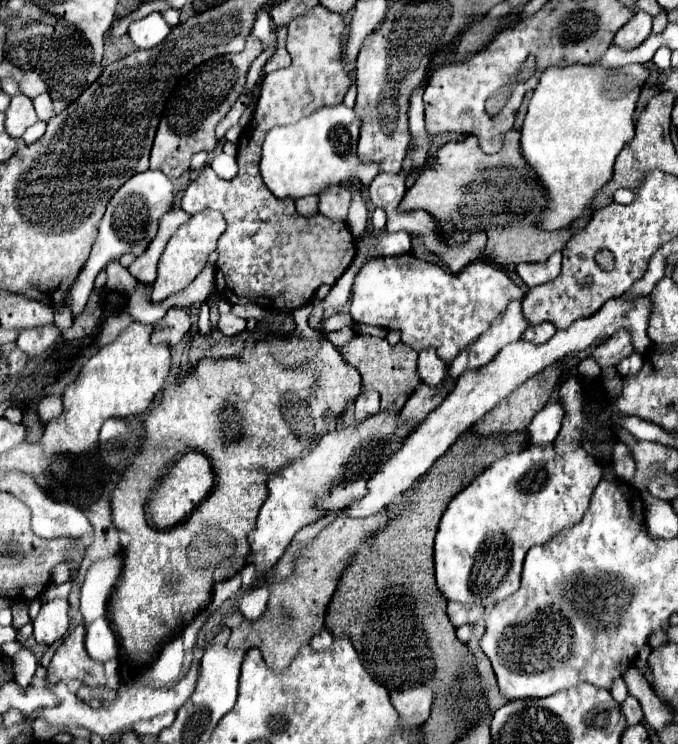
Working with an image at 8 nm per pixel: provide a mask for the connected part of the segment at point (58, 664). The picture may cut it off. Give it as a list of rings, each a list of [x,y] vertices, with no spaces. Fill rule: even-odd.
[[[78,624],[74,628],[74,632],[64,638],[62,646],[56,650],[56,654],[48,666],[48,682],[56,684],[62,680],[82,680],[88,686],[102,686],[104,684],[104,664],[92,660],[84,648],[84,624]]]

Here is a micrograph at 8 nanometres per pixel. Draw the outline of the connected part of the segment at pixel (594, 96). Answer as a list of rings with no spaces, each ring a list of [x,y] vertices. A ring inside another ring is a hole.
[[[572,64],[566,68],[548,68],[542,76],[528,104],[528,118],[520,128],[520,150],[526,164],[536,174],[542,184],[548,204],[538,216],[538,226],[542,230],[560,230],[574,222],[584,208],[590,204],[596,190],[600,190],[614,172],[614,162],[618,152],[634,138],[634,108],[648,70],[642,64],[630,64],[628,68],[606,70],[600,64],[584,66]]]

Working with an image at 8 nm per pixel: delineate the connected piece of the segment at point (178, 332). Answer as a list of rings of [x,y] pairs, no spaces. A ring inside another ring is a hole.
[[[170,308],[168,314],[156,324],[152,342],[166,342],[170,346],[178,344],[180,338],[190,330],[190,314],[184,308]]]

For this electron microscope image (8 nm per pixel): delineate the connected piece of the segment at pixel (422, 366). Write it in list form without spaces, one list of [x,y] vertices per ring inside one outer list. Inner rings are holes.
[[[426,348],[418,356],[418,374],[422,380],[428,380],[428,384],[440,384],[444,380],[444,368],[446,362],[438,358],[436,348]]]

